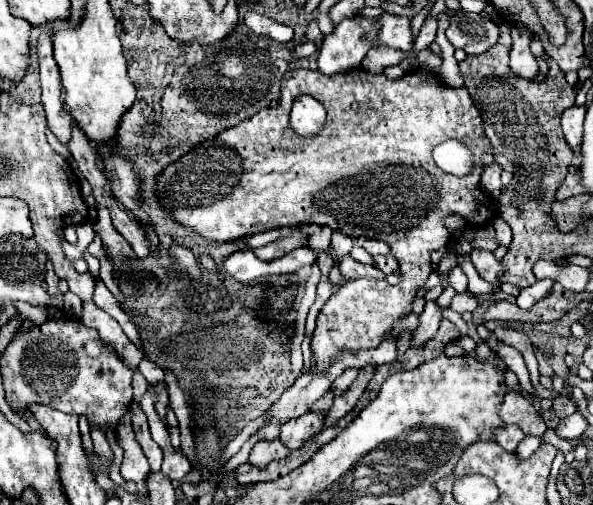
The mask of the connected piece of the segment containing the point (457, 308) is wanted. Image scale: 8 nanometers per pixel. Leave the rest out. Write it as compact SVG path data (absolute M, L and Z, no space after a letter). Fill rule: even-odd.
M464 292L464 294L456 294L450 302L450 308L458 314L462 312L474 312L478 306L478 298L472 292Z

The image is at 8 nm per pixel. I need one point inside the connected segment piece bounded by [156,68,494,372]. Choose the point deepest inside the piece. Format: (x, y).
(369, 172)

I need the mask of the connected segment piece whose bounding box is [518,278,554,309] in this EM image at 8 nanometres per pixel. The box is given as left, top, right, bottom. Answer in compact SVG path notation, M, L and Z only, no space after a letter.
M552 279L537 280L535 284L530 288L525 288L520 291L520 298L518 298L518 304L522 308L530 309L536 302L542 298L546 298L552 290L554 281Z

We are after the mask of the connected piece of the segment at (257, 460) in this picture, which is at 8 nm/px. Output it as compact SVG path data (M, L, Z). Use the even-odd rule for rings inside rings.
M280 438L274 440L258 440L250 452L248 462L258 466L258 468L266 468L272 460L280 460L286 458L290 454L290 448L286 448Z

